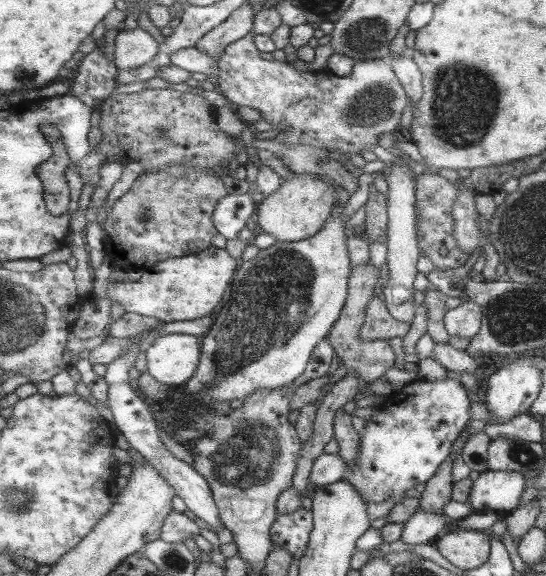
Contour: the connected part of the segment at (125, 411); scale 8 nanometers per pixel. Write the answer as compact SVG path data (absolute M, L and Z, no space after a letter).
M132 346L122 358L118 358L116 362L106 366L107 373L104 376L106 382L110 386L110 392L108 394L109 408L115 419L116 427L127 440L127 442L142 457L147 458L153 467L158 470L158 473L174 487L176 495L183 499L183 502L187 505L187 508L196 516L196 519L203 525L208 526L210 529L216 531L223 526L219 517L218 505L216 504L214 495L212 495L212 489L210 485L202 475L200 475L195 468L192 468L190 464L179 460L176 456L172 455L172 452L166 448L166 444L162 442L160 438L160 424L156 422L150 406L138 396L138 390L132 388L130 384L130 370L135 368L135 363L138 361L138 355L144 352L140 346Z

